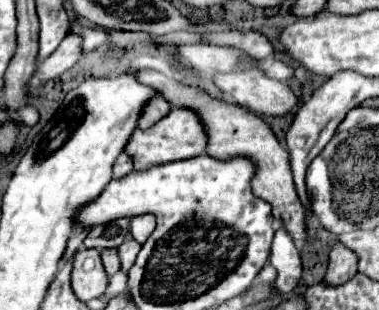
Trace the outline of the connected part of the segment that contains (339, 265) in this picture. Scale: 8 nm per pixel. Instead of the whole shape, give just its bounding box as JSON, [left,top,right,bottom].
[323,243,357,285]

